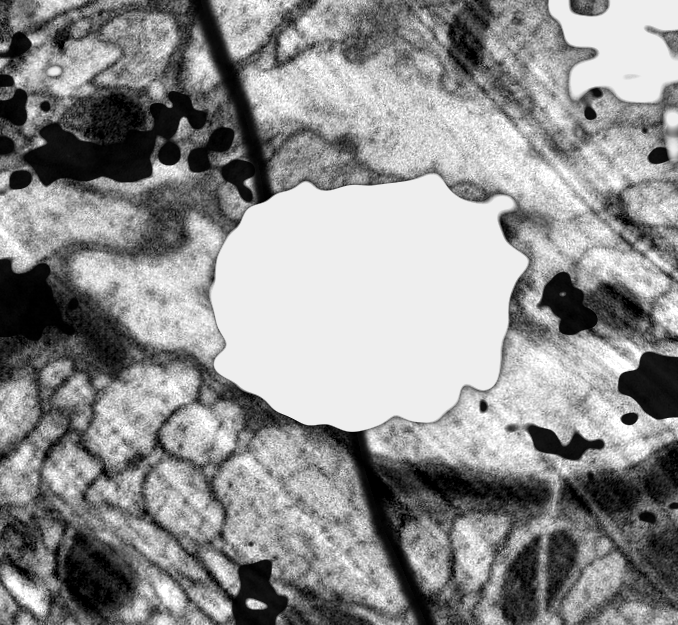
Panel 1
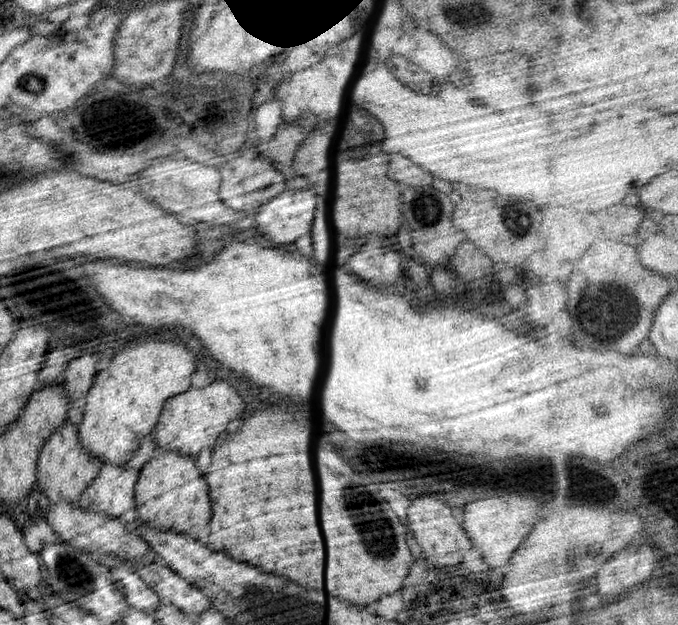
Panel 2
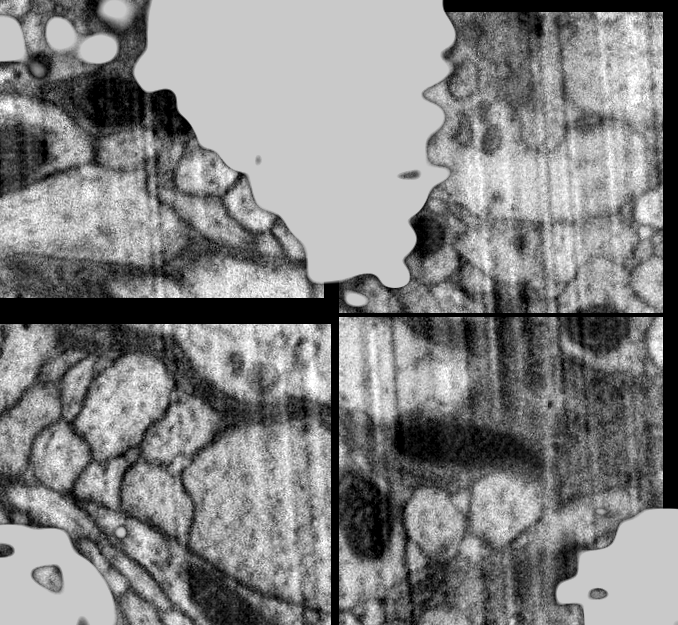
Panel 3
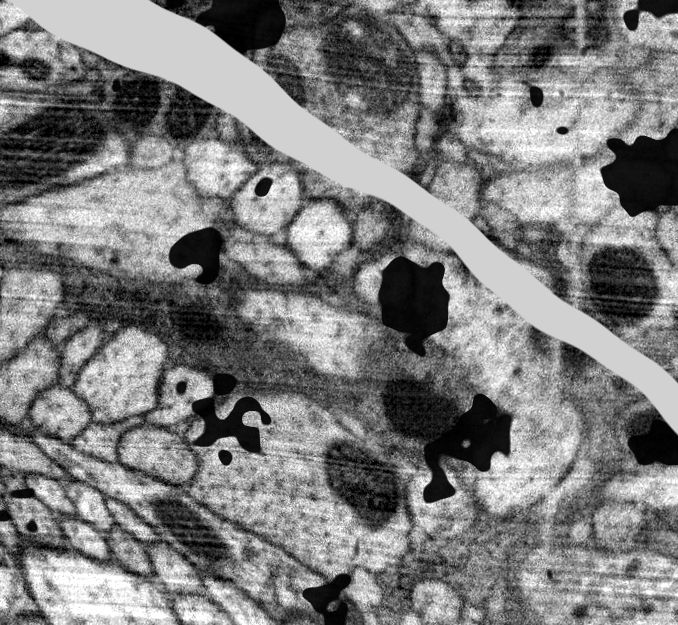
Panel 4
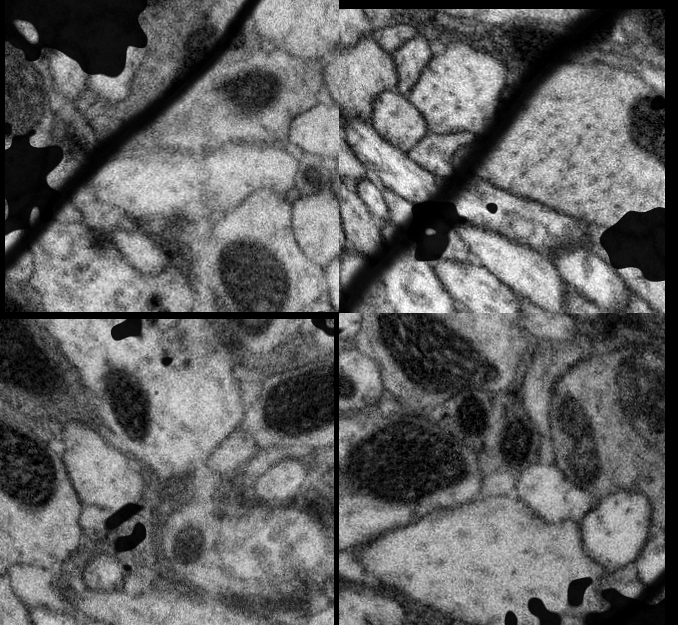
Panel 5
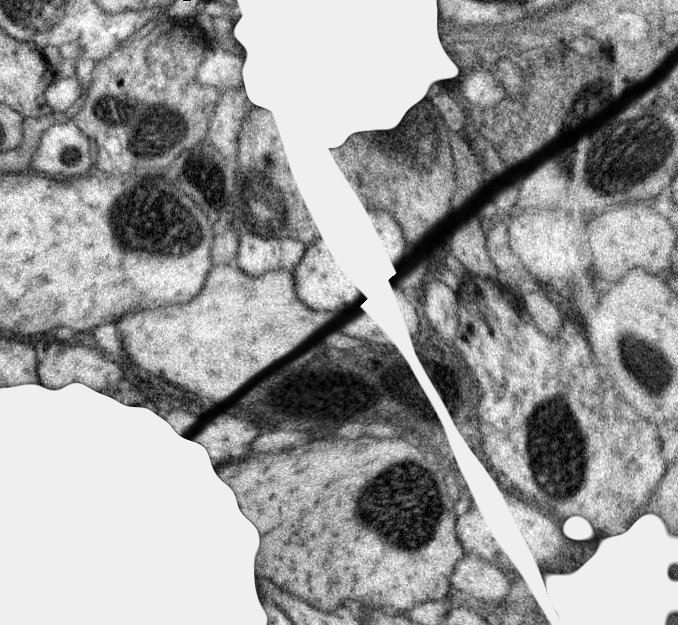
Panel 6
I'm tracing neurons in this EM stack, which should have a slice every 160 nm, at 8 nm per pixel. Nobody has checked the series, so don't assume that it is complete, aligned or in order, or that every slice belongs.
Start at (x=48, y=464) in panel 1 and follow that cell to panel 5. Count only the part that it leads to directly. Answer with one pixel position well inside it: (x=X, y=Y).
(x=395, y=120)

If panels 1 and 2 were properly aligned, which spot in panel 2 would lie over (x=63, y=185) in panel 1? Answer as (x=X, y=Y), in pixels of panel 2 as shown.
(x=49, y=182)

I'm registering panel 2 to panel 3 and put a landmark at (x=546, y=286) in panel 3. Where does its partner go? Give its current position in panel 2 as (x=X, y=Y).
(x=547, y=267)

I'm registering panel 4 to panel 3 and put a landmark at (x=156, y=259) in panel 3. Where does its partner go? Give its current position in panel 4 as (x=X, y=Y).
(x=158, y=261)

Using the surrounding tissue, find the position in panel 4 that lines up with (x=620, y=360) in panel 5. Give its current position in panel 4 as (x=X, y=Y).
(x=328, y=14)

